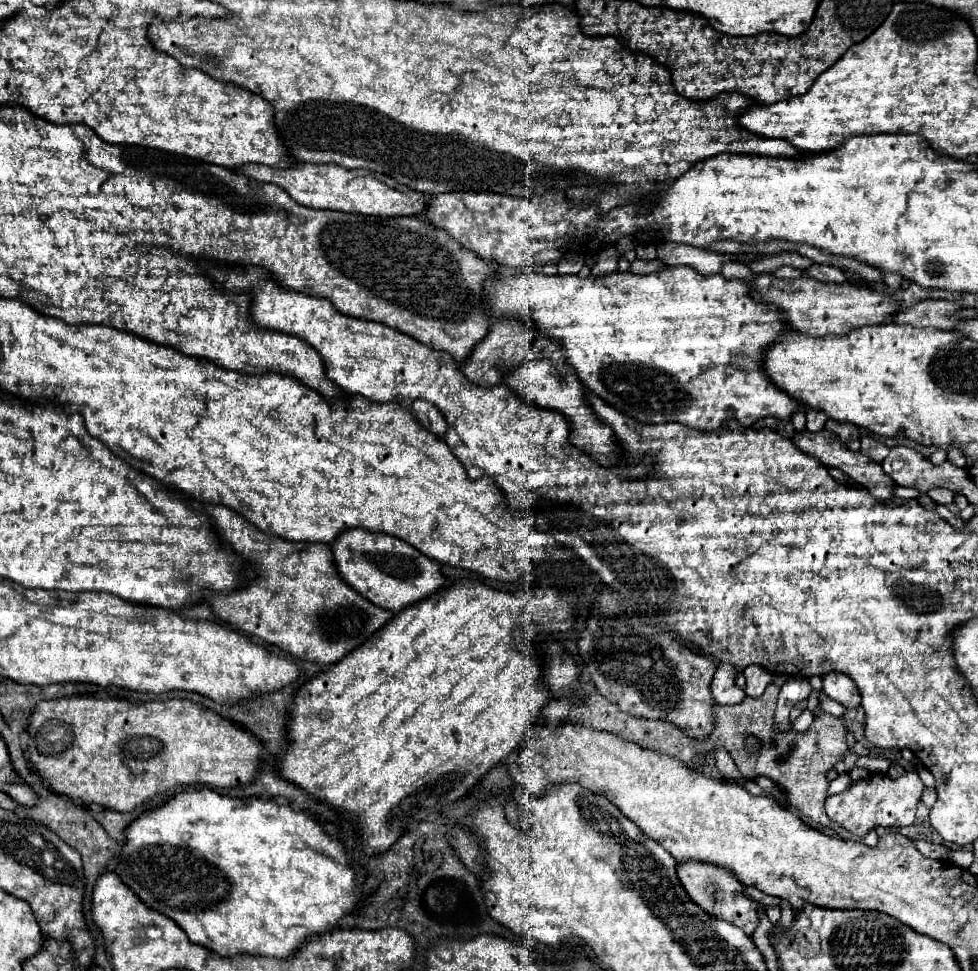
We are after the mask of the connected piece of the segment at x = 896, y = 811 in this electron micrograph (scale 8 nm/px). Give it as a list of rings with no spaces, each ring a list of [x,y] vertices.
[[[905,772],[901,778],[891,780],[887,774],[869,774],[867,778],[851,784],[845,792],[835,794],[825,800],[827,816],[843,826],[845,830],[853,832],[855,836],[865,836],[867,832],[875,830],[877,826],[911,826],[915,822],[917,802],[921,800],[923,782],[919,780],[917,772]]]

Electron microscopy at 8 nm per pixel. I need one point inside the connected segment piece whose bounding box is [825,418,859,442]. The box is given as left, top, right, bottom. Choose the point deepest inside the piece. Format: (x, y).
(847, 432)

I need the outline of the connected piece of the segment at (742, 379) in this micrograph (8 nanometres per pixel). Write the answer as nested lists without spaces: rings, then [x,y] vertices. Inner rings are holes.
[[[667,266],[659,272],[637,276],[629,272],[615,272],[611,276],[601,278],[579,278],[579,276],[543,276],[543,274],[523,274],[523,276],[495,276],[493,280],[487,280],[485,284],[487,304],[493,310],[493,316],[527,316],[531,318],[531,324],[537,324],[537,334],[549,334],[551,338],[559,340],[565,346],[567,362],[579,372],[579,378],[585,382],[585,386],[595,392],[599,398],[603,398],[609,406],[617,408],[619,412],[639,420],[641,424],[665,424],[665,422],[677,422],[687,428],[697,428],[703,432],[715,432],[719,428],[725,428],[731,420],[737,420],[741,426],[753,426],[757,420],[773,416],[777,420],[791,420],[795,412],[799,412],[801,404],[791,400],[787,392],[779,392],[771,380],[767,380],[767,374],[763,372],[763,354],[771,344],[775,344],[781,336],[785,336],[787,324],[783,324],[785,316],[783,312],[773,304],[763,304],[759,300],[753,300],[751,296],[751,284],[743,280],[725,280],[719,274],[699,274],[691,266]]]

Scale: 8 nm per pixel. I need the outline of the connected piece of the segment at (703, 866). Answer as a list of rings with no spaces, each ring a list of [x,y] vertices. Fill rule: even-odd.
[[[689,860],[689,862],[677,862],[677,878],[679,878],[681,886],[685,888],[687,896],[691,896],[691,900],[695,904],[699,904],[701,910],[705,910],[713,918],[725,920],[729,924],[737,924],[747,936],[753,936],[753,932],[759,924],[757,902],[753,902],[745,894],[745,886],[737,880],[737,876],[731,870],[711,864],[711,862]]]

